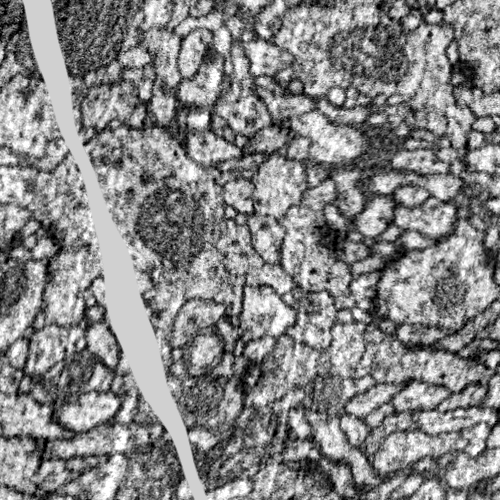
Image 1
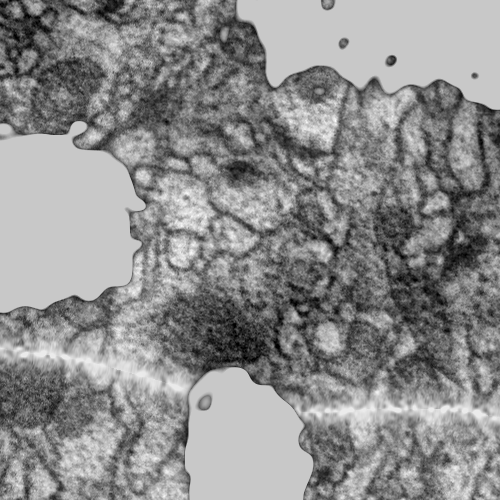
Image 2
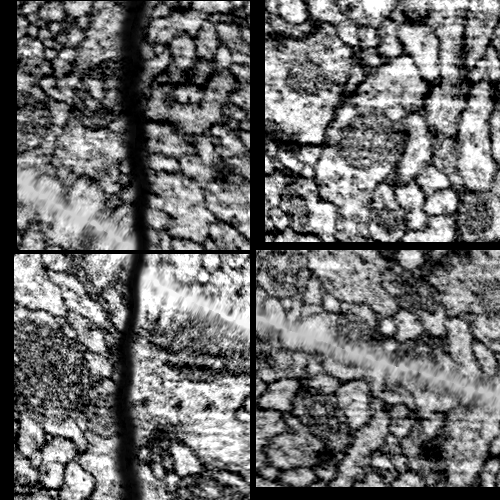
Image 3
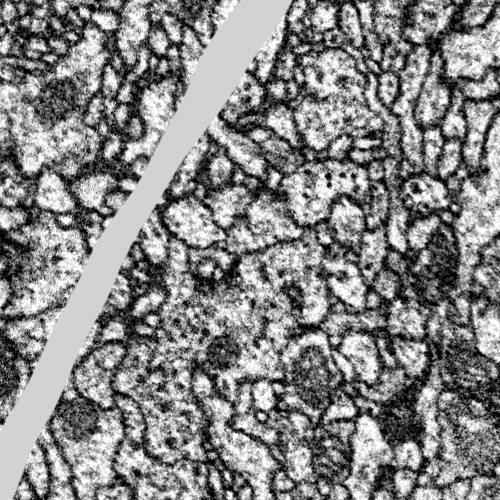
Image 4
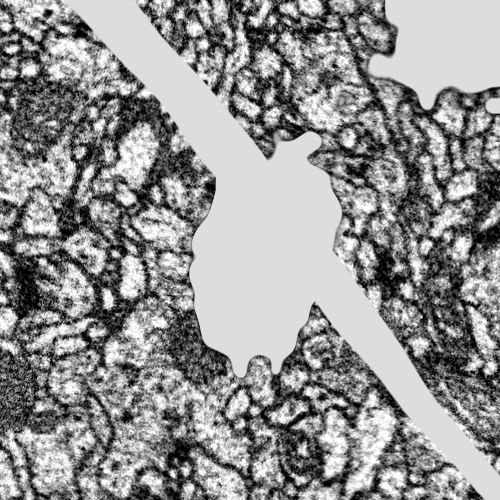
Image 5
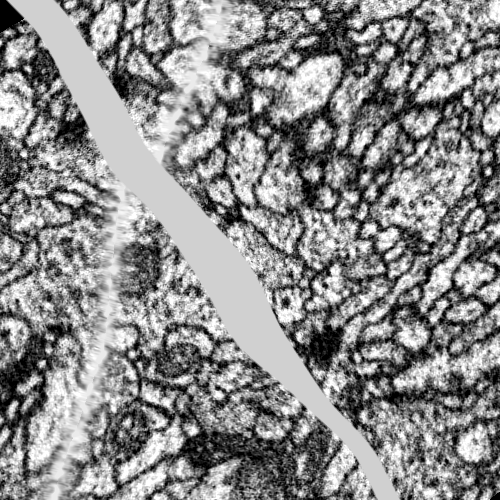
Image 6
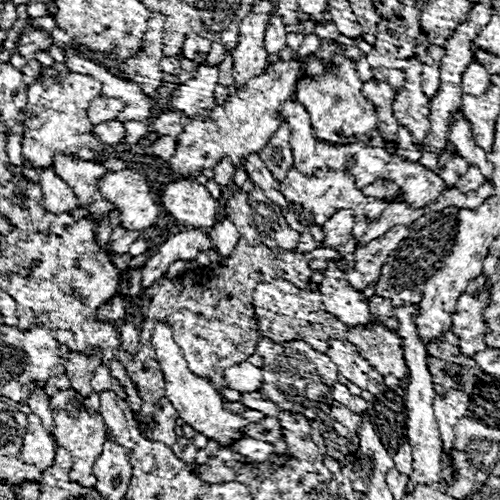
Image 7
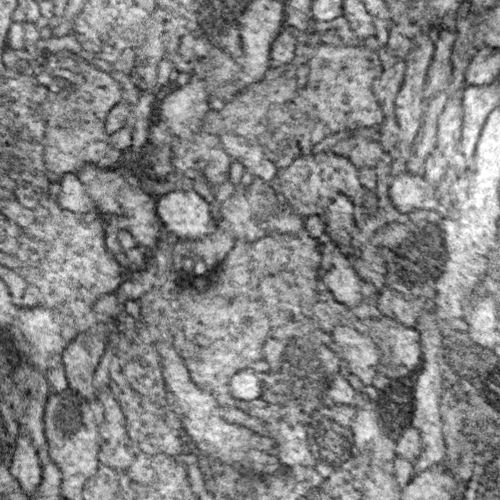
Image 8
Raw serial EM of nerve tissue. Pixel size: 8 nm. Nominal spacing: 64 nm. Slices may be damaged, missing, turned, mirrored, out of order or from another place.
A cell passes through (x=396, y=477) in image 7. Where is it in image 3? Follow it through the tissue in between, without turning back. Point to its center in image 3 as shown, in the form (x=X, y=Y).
(x=412, y=445)

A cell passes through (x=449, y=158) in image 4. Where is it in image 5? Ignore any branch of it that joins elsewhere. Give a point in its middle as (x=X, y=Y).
(x=480, y=118)

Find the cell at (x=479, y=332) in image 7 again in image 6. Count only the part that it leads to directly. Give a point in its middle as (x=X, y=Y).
(x=344, y=461)

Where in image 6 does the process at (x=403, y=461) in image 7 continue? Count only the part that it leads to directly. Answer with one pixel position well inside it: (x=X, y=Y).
(x=179, y=490)

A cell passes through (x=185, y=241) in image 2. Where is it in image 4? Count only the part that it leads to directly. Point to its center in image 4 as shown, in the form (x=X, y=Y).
(x=206, y=268)

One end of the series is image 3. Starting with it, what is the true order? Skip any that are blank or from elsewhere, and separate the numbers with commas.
3, 2, 1, 5, 6, 4, 8, 7

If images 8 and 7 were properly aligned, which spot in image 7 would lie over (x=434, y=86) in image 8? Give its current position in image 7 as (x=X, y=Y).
(x=430, y=95)

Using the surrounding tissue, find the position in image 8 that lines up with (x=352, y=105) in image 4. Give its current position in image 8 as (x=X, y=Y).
(x=354, y=96)

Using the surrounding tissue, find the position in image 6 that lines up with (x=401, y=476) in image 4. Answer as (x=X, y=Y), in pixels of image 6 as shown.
(x=156, y=497)

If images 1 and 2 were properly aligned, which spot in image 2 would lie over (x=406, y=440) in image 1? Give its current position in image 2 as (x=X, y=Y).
(x=457, y=148)

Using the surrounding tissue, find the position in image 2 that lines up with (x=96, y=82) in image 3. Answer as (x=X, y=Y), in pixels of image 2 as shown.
(x=53, y=83)

